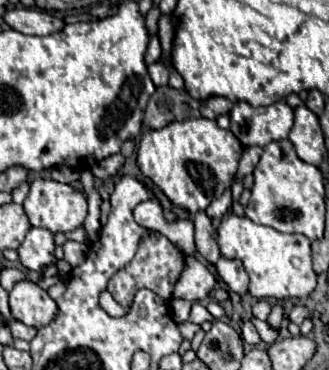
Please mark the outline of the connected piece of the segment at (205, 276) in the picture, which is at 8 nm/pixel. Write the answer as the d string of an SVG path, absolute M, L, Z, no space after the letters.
M186 256L184 274L176 282L172 298L208 298L208 294L214 290L214 282L214 276L198 258Z

